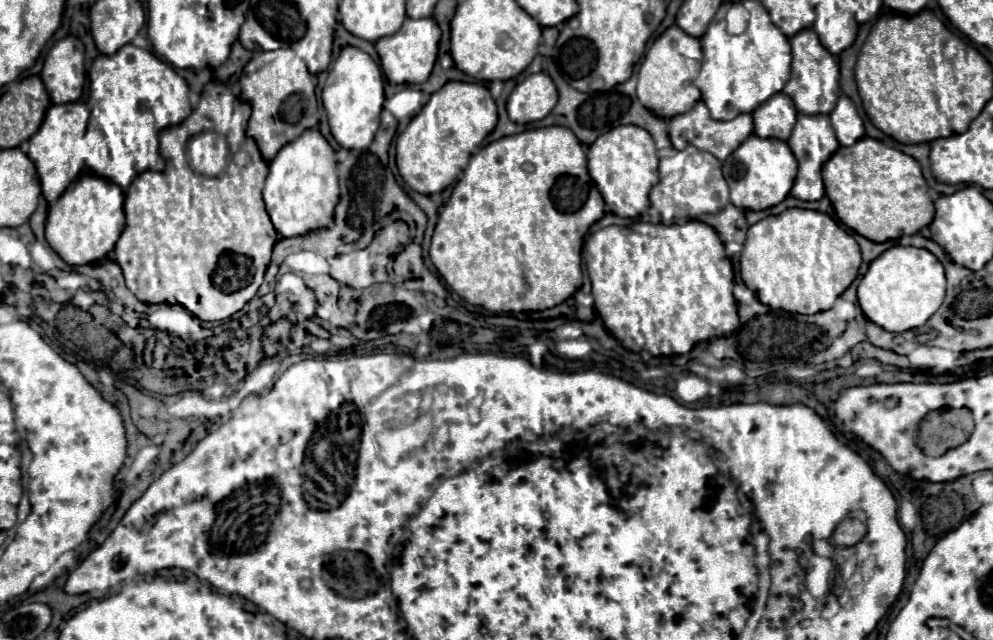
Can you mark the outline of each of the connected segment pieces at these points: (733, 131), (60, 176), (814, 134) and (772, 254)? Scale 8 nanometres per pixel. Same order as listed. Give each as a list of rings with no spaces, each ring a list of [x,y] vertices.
[[[698,101],[688,113],[684,115],[676,115],[668,121],[668,131],[670,131],[670,141],[674,145],[674,149],[682,151],[686,145],[694,145],[702,151],[708,151],[712,155],[716,155],[716,159],[724,161],[740,143],[744,143],[744,139],[748,139],[748,135],[752,135],[754,123],[752,123],[752,115],[738,115],[732,121],[714,121],[710,117],[708,107]]]
[[[66,103],[66,105],[52,105],[38,129],[36,135],[32,135],[32,139],[28,141],[28,157],[32,159],[36,173],[40,175],[40,185],[42,185],[42,195],[46,197],[46,201],[56,201],[68,187],[68,183],[72,183],[72,179],[76,179],[76,175],[80,175],[84,161],[76,155],[74,145],[70,145],[72,139],[82,137],[88,125],[88,109],[84,103]]]
[[[798,115],[794,131],[788,139],[788,145],[798,161],[798,175],[794,181],[794,187],[790,191],[792,197],[802,201],[818,201],[824,197],[824,185],[822,185],[822,165],[838,151],[840,143],[832,131],[828,115]]]
[[[786,209],[748,229],[740,257],[740,277],[756,297],[788,313],[812,315],[828,311],[860,269],[860,247],[830,215],[808,209]]]

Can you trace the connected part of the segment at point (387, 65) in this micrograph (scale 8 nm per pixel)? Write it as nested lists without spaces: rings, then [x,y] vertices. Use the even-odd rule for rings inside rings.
[[[432,17],[406,19],[398,33],[376,41],[376,51],[380,55],[380,67],[385,79],[393,84],[424,83],[436,63],[438,41],[440,41],[440,27]]]

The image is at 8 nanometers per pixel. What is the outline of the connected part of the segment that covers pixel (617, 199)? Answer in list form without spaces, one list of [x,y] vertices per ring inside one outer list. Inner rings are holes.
[[[620,125],[600,135],[587,150],[587,169],[608,209],[624,219],[646,213],[650,189],[658,183],[658,153],[648,131],[636,125]]]

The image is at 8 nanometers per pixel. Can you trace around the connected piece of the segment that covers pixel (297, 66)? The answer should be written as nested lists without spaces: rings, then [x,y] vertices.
[[[286,45],[270,51],[253,51],[252,59],[242,69],[238,79],[240,99],[252,107],[246,135],[252,137],[262,153],[262,159],[270,163],[280,147],[302,135],[302,131],[318,125],[318,101],[314,93],[316,81],[308,73],[300,53]]]

